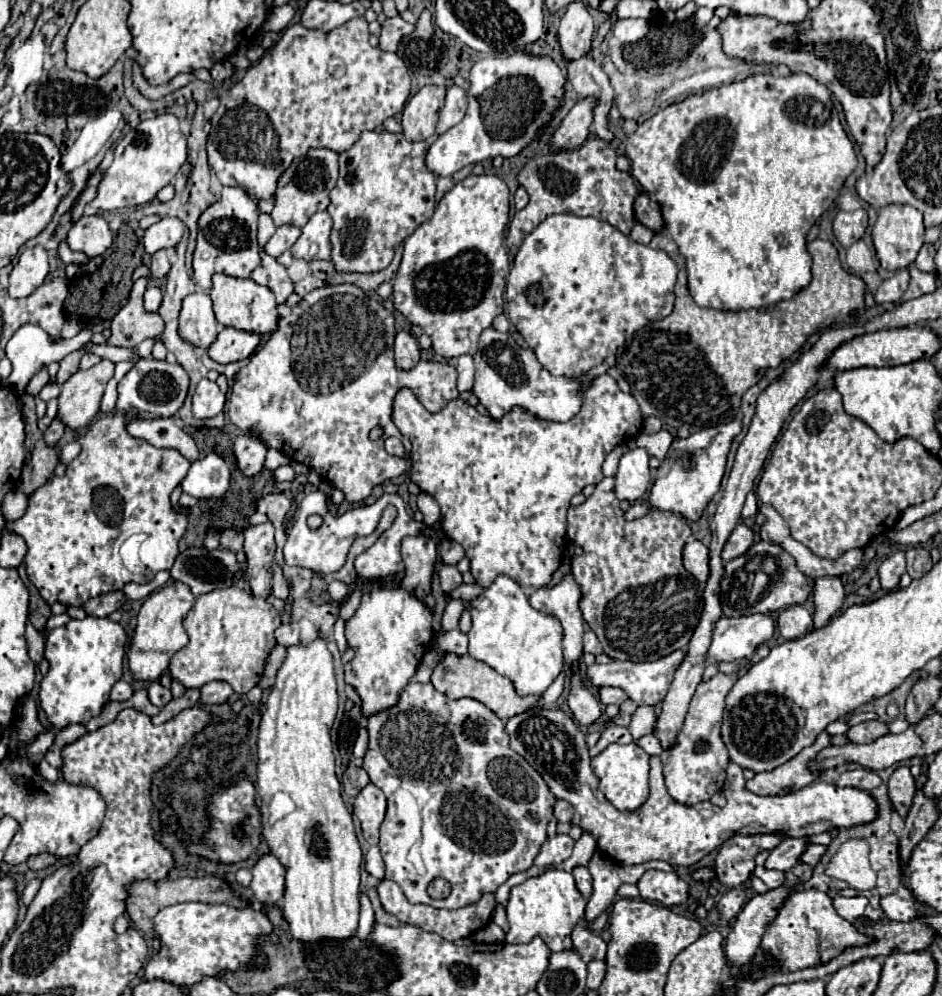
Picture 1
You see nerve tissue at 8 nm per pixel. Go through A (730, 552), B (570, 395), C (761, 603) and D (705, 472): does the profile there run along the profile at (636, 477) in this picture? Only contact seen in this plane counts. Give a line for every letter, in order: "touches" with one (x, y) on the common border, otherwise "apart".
A: apart
B: apart
C: apart
D: touches (651, 480)

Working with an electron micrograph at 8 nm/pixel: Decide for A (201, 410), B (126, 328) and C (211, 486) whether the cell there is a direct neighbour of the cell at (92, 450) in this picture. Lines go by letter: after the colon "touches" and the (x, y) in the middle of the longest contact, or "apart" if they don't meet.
A: apart
B: apart
C: touches (186, 474)

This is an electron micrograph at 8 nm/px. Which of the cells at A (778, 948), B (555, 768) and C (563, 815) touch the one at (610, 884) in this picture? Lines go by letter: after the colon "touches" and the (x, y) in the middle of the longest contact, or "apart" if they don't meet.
A: apart
B: touches (636, 864)
C: apart

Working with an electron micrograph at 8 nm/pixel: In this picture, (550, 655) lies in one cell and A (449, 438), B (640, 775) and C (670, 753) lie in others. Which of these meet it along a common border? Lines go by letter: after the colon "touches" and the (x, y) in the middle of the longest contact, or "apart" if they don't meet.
A: touches (508, 577)
B: apart
C: apart

